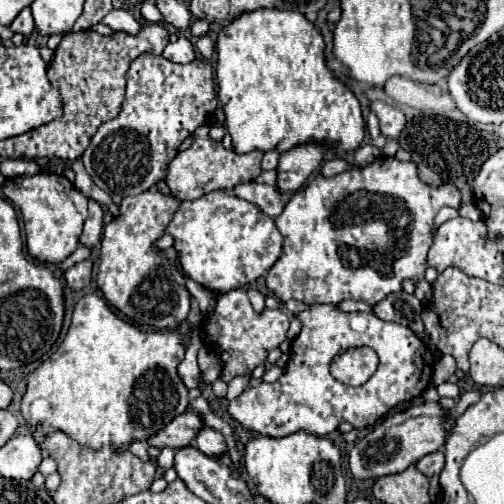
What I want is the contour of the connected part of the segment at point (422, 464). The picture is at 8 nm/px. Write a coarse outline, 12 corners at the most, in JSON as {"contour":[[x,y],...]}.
{"contour":[[441,450],[417,462],[427,478],[439,474],[445,466]]}

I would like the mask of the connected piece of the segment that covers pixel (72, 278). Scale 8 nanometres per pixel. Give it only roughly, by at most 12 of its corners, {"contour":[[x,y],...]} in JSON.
{"contour":[[91,260],[65,272],[71,290],[83,290],[91,282]]}

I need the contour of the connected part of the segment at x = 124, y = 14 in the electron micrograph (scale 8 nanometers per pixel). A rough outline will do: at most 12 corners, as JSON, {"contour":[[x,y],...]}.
{"contour":[[111,10],[103,24],[137,36],[141,22],[127,10]]}

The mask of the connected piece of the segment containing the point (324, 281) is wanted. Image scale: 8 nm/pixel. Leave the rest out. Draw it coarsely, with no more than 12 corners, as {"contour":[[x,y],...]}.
{"contour":[[413,162],[317,174],[275,224],[283,302],[419,282],[459,190]]}

